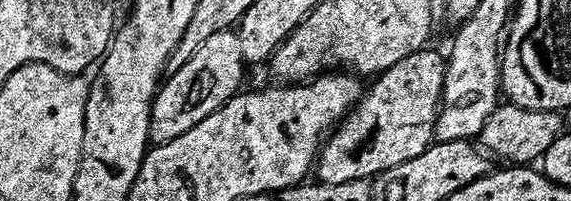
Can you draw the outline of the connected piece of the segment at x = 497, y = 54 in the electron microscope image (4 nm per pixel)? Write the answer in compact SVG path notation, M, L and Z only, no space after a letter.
M464 42L460 50L450 50L446 58L446 97L442 102L442 109L438 115L436 142L450 140L472 140L479 135L486 120L496 110L502 98L500 84L501 48L492 50L488 46L488 58L480 58L480 42Z

